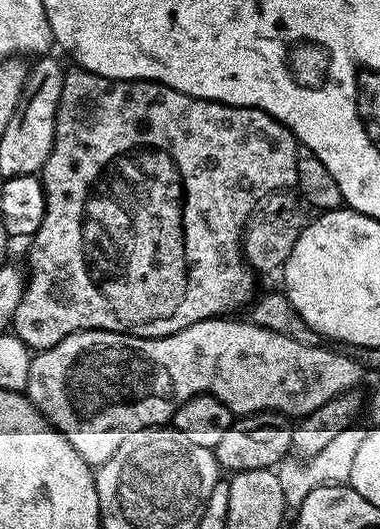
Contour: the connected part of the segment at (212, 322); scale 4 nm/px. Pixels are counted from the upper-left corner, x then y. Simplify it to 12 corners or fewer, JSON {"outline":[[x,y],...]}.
{"outline":[[234,318],[77,331],[24,394],[86,463],[197,395],[301,417],[357,358]]}

